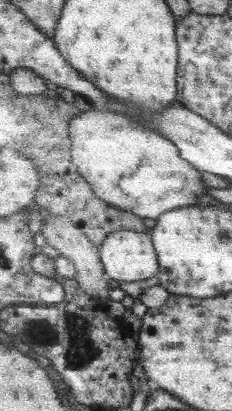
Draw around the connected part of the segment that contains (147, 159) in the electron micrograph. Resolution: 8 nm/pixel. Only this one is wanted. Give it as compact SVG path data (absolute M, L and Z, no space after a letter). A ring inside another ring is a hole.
M91 108L70 121L69 134L73 139L73 163L93 186L94 192L104 202L137 214L140 218L157 220L165 212L197 205L196 198L205 194L206 188L210 188L204 185L201 171L182 158L180 149L174 142L122 113Z

